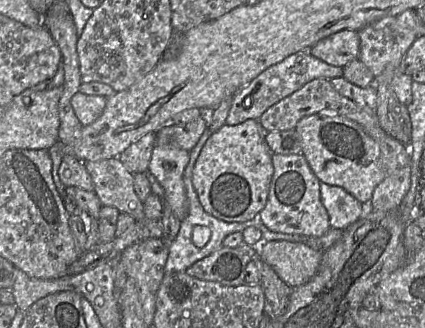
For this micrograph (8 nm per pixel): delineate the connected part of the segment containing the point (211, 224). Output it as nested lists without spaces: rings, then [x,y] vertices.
[[[208,128],[205,130],[196,148],[193,150],[189,162],[183,173],[183,181],[186,190],[186,196],[189,201],[189,213],[187,217],[180,222],[180,229],[176,238],[168,245],[168,258],[165,264],[165,274],[174,272],[185,272],[194,263],[204,259],[213,252],[222,247],[222,242],[226,236],[235,232],[242,232],[250,223],[229,223],[219,220],[208,214],[202,207],[196,191],[192,184],[192,173],[195,162],[206,141],[212,135],[212,131]]]

